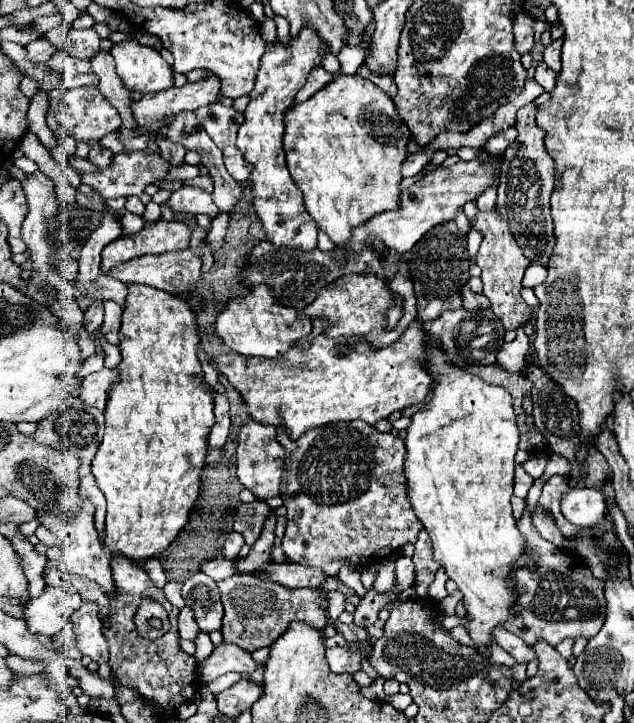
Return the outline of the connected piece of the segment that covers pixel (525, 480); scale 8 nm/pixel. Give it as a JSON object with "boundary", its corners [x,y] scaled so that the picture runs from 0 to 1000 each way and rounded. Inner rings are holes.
{"boundary":[[[814,643],[814,665],[811,665],[811,685],[814,687],[820,687],[820,690],[826,690],[830,687],[830,682],[833,682],[833,676],[839,674],[839,668],[842,668],[842,663],[823,649],[823,643]]]}

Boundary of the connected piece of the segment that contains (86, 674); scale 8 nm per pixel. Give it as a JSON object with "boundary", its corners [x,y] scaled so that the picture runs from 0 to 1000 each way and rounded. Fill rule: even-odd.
{"boundary":[[[110,911],[110,934],[117,934],[120,939],[126,939],[126,953],[139,961],[139,964],[180,964],[180,947],[174,942],[164,942],[155,931],[142,931],[129,914],[114,914]]]}

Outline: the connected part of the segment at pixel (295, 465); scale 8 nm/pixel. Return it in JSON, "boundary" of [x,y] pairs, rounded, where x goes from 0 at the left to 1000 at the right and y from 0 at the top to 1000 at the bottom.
{"boundary":[[[546,582],[492,593],[470,610],[461,610],[451,599],[438,596],[438,610],[451,621],[442,687],[454,704],[454,723],[445,743],[445,762],[461,779],[502,784],[514,795],[530,795],[539,781],[577,781],[584,770],[599,776],[634,754],[656,751],[666,723],[659,723],[647,690],[640,690],[640,618],[631,604],[599,599],[571,582]]]}

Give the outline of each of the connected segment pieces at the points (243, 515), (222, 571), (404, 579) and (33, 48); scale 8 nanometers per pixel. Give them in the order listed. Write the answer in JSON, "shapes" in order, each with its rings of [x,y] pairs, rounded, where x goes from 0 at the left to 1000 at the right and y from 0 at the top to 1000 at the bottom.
{"shapes":[[[[413,693],[404,696],[382,696],[369,712],[369,734],[382,737],[391,754],[401,754],[410,743],[413,726],[426,712],[426,701]]],[[[344,770],[344,773],[334,773],[334,776],[322,779],[322,793],[328,793],[338,804],[347,804],[353,798],[363,798],[363,795],[375,793],[375,784],[372,784],[369,773]]],[[[631,770],[625,776],[623,806],[640,815],[653,804],[653,779],[650,770]]],[[[69,51],[50,57],[41,68],[44,68],[44,82],[50,87],[73,87],[82,79],[82,73],[88,71],[88,65],[76,54],[69,54]]]]}

